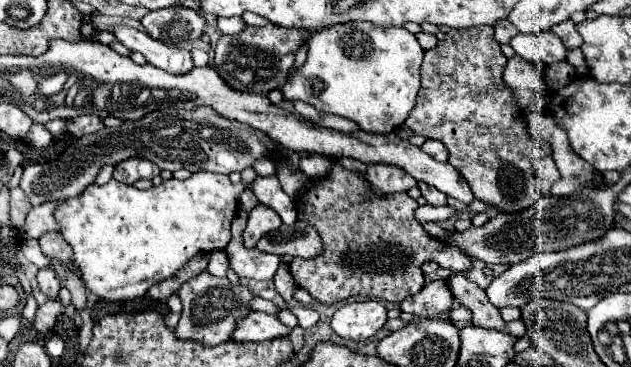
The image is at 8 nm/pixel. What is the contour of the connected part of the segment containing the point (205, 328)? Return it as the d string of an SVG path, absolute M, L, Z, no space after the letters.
M207 271L199 273L191 281L187 281L179 289L177 295L181 297L183 313L181 313L181 321L175 329L175 333L181 341L195 341L195 343L201 343L203 347L215 347L215 345L231 339L235 321L245 317L251 311L249 301L253 299L253 293L245 285L233 287L229 283L229 279L215 277Z

